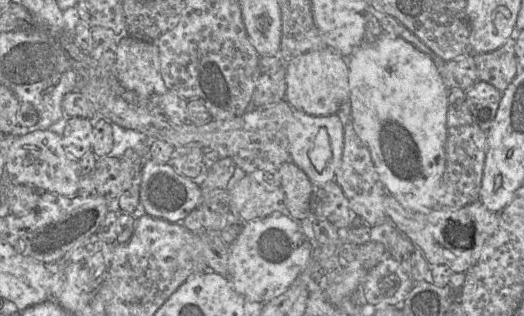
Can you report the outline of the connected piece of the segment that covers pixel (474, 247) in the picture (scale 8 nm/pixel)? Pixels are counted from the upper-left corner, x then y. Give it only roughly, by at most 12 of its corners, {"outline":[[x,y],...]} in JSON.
{"outline":[[387,193],[387,220],[429,265],[466,273],[499,225],[480,200],[415,212]]}

